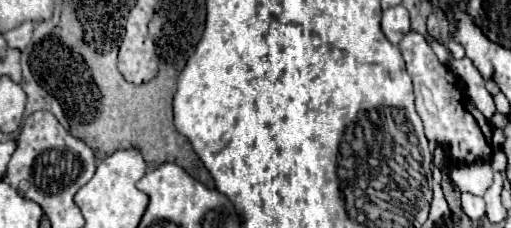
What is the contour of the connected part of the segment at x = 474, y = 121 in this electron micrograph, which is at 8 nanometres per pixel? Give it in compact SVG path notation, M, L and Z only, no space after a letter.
M410 30L400 40L398 48L406 62L406 72L414 82L416 110L424 122L426 138L444 148L448 160L454 164L490 162L494 152L490 122L482 116L482 112L478 112L474 102L464 94L464 88L458 84L458 78L434 56L434 50L426 42L426 38L420 32Z

